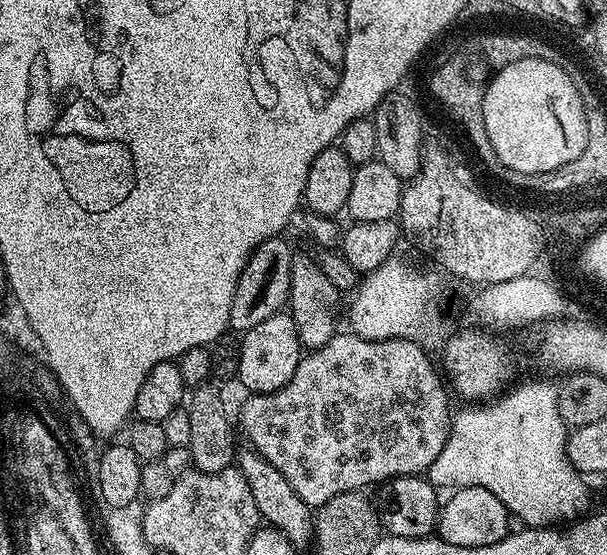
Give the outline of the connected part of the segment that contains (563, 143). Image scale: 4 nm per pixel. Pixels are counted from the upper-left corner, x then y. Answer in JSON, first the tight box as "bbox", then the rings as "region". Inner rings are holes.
{"bbox":[484,59,587,172],"region":[[[537,59],[517,61],[515,66],[502,68],[499,72],[493,74],[490,80],[489,90],[484,94],[484,121],[485,133],[491,134],[489,137],[491,155],[497,157],[498,162],[505,165],[508,171],[553,172],[563,165],[568,165],[574,158],[577,158],[582,153],[583,149],[585,149],[587,123],[583,100],[580,99],[579,91],[571,83],[570,78],[565,75],[561,69],[550,64],[549,61]]]}

